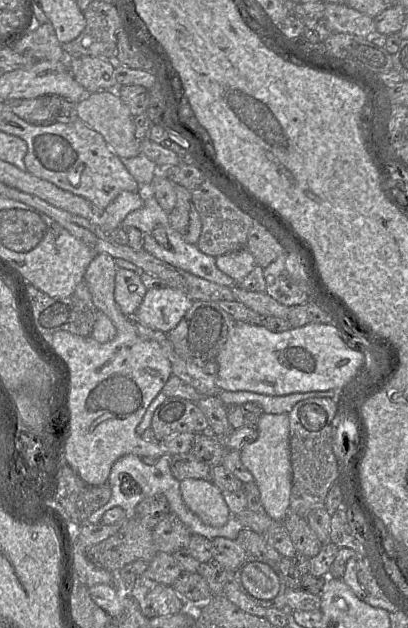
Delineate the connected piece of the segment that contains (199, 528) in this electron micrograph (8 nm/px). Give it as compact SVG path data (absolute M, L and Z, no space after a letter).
M127 454L119 458L112 466L108 484L111 488L111 497L109 501L99 509L97 509L85 523L102 523L103 514L113 508L121 507L127 513L133 513L135 507L144 498L162 494L166 497L170 511L174 513L190 530L191 533L200 534L209 539L224 537L236 540L240 531L244 528L236 517L231 517L229 521L222 527L213 527L205 524L197 515L195 515L185 504L180 491L180 481L177 480L170 469L169 457L162 456L160 458L139 457L134 454Z

